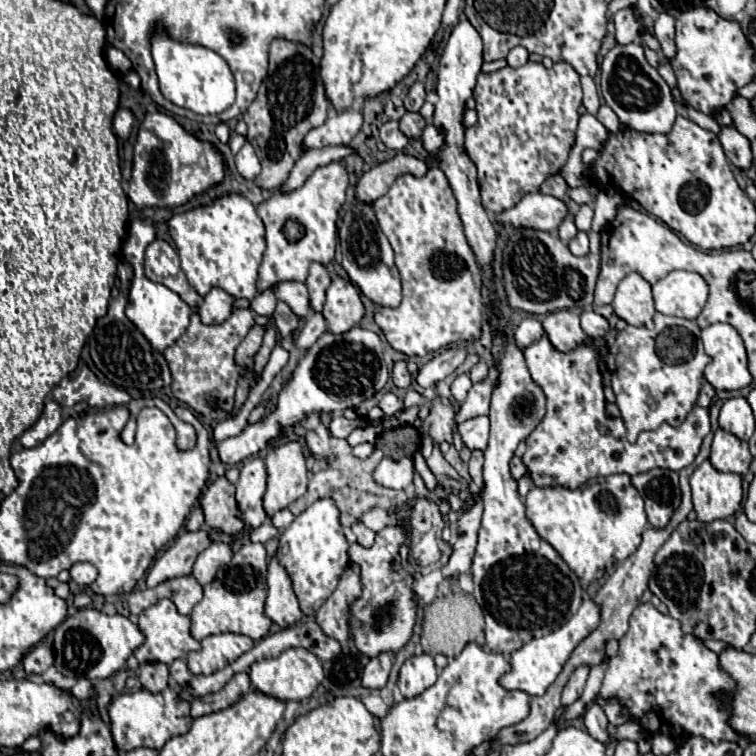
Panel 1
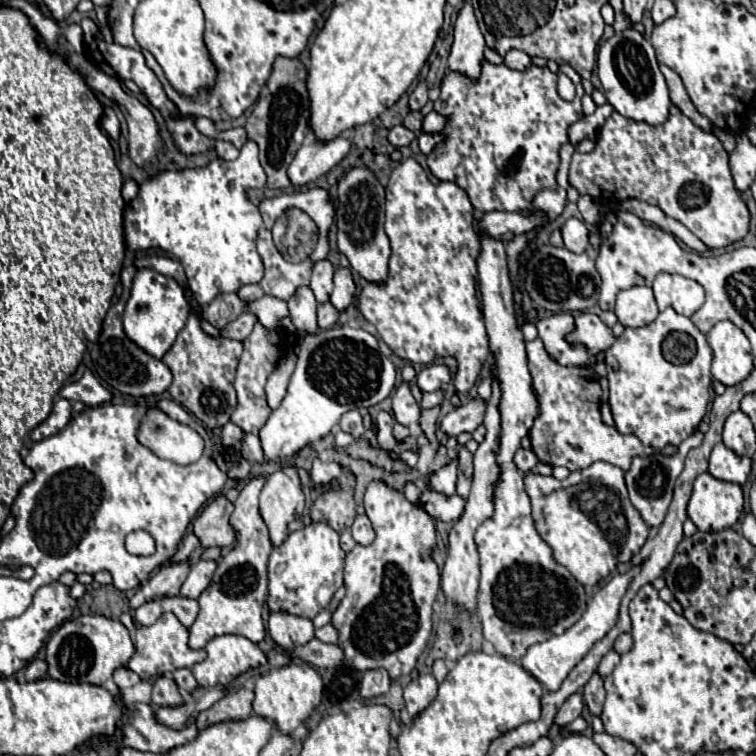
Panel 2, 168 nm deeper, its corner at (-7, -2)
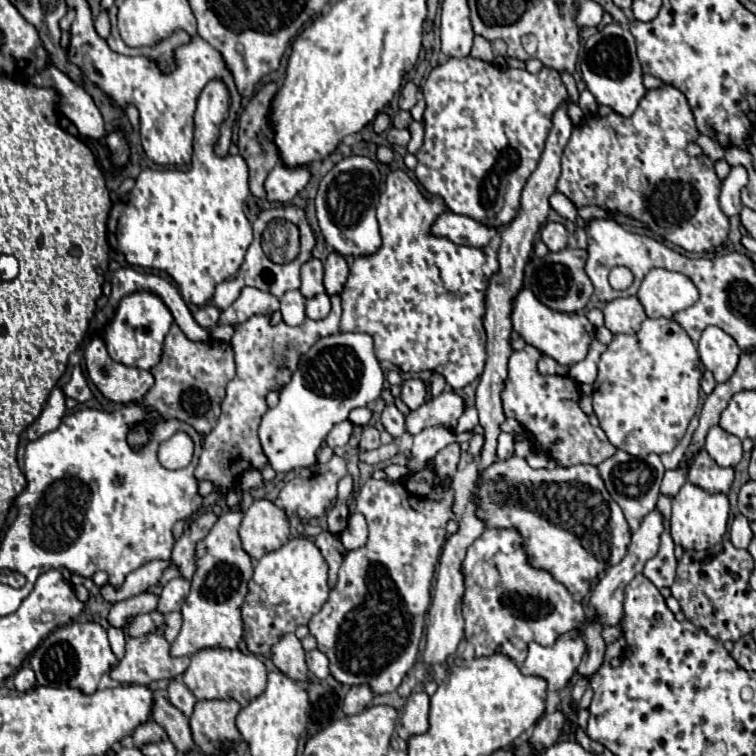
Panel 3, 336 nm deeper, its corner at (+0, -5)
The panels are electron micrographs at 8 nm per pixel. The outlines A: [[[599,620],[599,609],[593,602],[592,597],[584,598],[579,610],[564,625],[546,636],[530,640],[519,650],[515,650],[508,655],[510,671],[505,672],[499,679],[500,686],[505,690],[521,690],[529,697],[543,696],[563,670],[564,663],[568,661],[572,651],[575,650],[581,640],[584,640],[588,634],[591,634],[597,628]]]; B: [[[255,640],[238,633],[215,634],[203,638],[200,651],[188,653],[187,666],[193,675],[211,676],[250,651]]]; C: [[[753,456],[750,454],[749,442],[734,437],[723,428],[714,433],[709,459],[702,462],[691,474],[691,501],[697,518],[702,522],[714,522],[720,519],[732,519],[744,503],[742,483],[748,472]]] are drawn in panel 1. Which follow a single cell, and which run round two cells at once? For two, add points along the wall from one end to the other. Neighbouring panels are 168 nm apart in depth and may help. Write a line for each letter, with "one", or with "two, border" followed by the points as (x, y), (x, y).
A: one
B: one
C: two, border (709, 459), (709, 462), (716, 469), (739, 473), (742, 476)

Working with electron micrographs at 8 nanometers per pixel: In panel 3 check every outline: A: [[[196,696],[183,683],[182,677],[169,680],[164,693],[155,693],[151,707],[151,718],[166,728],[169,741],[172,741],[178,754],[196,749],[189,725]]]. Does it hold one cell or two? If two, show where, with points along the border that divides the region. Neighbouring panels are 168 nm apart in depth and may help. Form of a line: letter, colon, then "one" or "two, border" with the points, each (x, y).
A: two, border (165, 693), (166, 697), (188, 718)

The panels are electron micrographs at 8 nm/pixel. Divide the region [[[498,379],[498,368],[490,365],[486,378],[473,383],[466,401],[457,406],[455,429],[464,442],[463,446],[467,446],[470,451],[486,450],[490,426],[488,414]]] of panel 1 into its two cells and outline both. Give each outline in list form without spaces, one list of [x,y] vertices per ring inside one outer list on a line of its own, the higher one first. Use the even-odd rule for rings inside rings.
[[[490,365],[488,374],[484,380],[473,383],[467,394],[466,401],[457,406],[455,423],[488,415],[494,387],[498,384],[499,371],[495,365]]]
[[[481,415],[455,423],[456,432],[464,442],[463,446],[467,446],[470,451],[486,450],[489,439],[489,426],[488,415]]]

